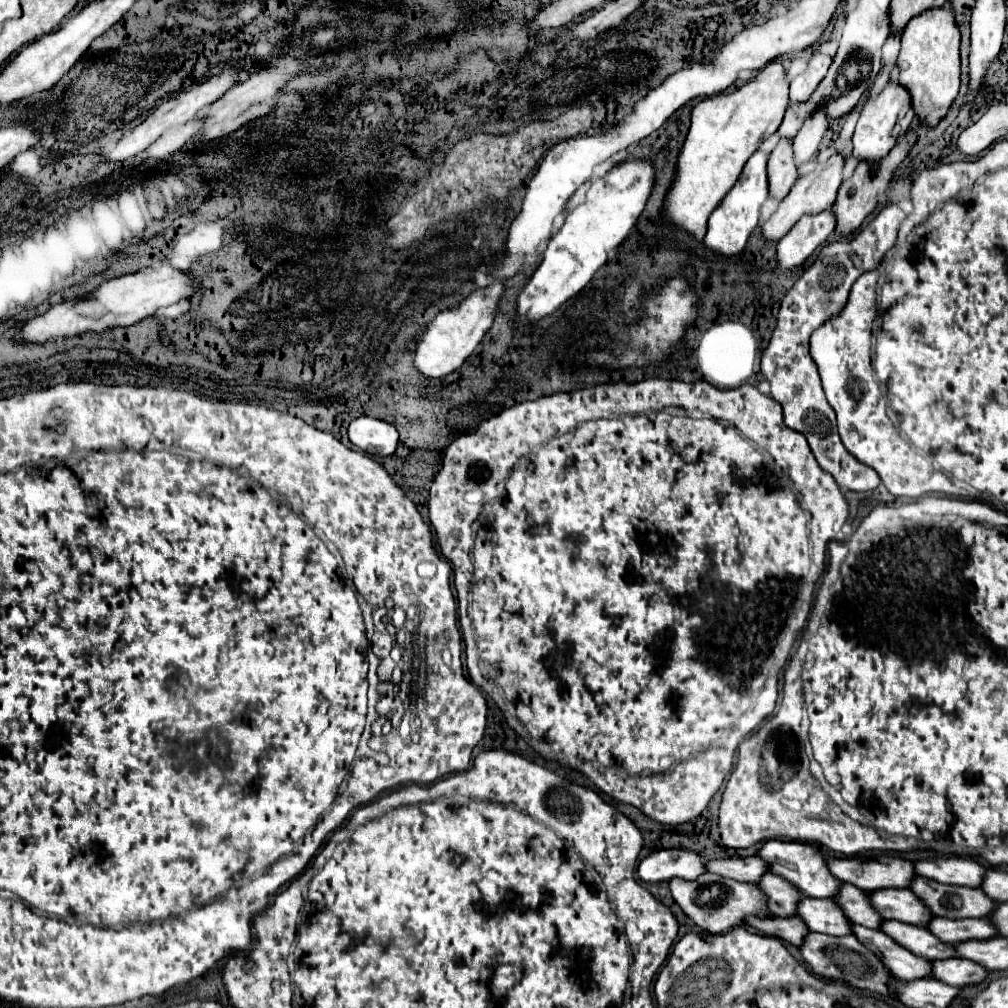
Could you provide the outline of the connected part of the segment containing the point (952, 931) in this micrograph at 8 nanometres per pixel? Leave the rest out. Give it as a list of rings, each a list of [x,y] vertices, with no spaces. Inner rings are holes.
[[[932,918],[928,924],[930,932],[938,936],[942,942],[960,944],[962,940],[988,940],[990,936],[998,936],[990,920],[984,918],[966,918],[966,920],[948,920],[948,918]]]

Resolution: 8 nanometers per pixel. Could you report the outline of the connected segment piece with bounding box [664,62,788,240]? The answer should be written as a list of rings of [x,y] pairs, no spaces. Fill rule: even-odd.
[[[770,62],[756,78],[730,94],[716,94],[698,102],[692,110],[692,126],[676,166],[676,180],[666,196],[664,220],[702,240],[706,222],[722,198],[738,180],[746,160],[770,138],[788,106],[788,78],[780,62]]]

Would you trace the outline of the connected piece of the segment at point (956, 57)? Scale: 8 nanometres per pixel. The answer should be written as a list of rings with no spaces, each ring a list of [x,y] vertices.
[[[950,6],[930,8],[930,10],[926,10],[926,14],[914,16],[906,24],[906,28],[902,32],[902,48],[900,48],[898,64],[900,64],[900,82],[912,94],[914,112],[928,126],[938,124],[944,118],[944,114],[948,112],[952,100],[958,96],[958,90],[960,90],[960,30],[958,30],[958,24],[954,20],[954,12]]]

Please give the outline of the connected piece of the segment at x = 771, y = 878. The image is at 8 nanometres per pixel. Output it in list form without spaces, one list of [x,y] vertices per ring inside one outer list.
[[[766,874],[760,880],[760,890],[768,896],[768,906],[772,910],[774,916],[778,918],[786,918],[786,916],[796,916],[796,908],[798,908],[798,900],[802,898],[802,892],[790,884],[788,880],[784,880],[778,874]]]

